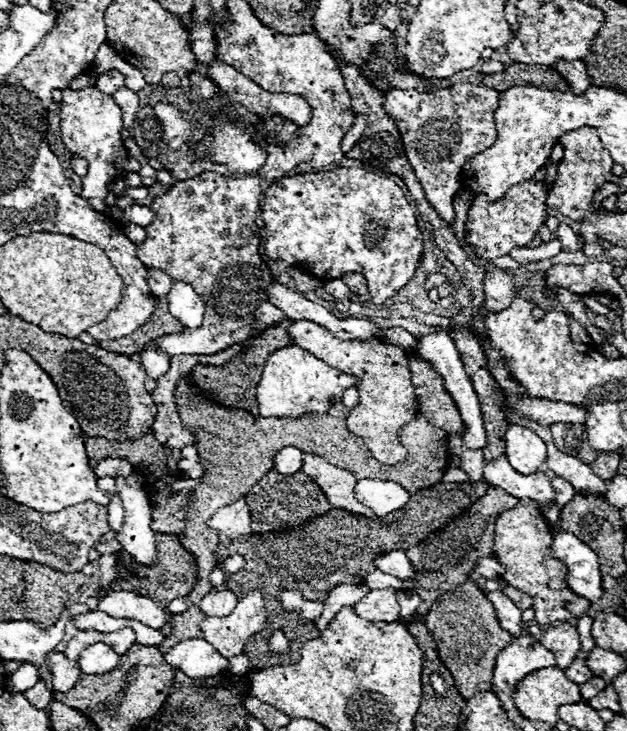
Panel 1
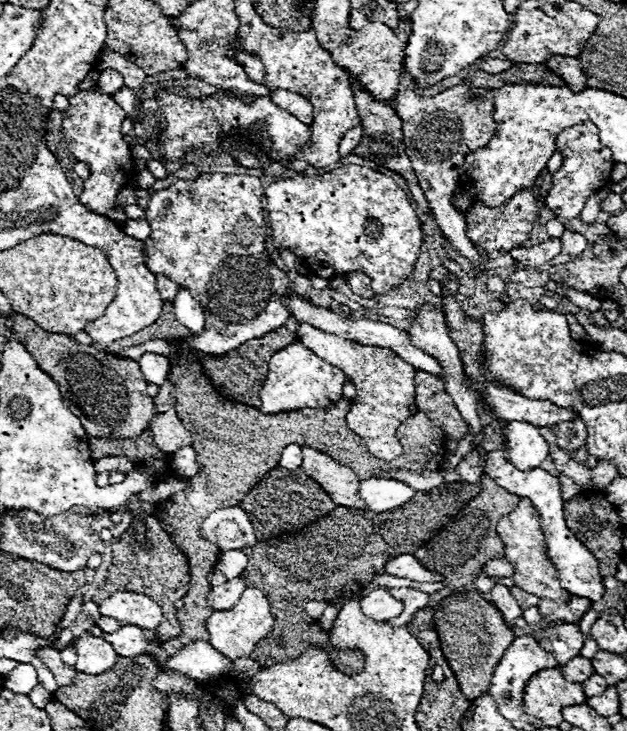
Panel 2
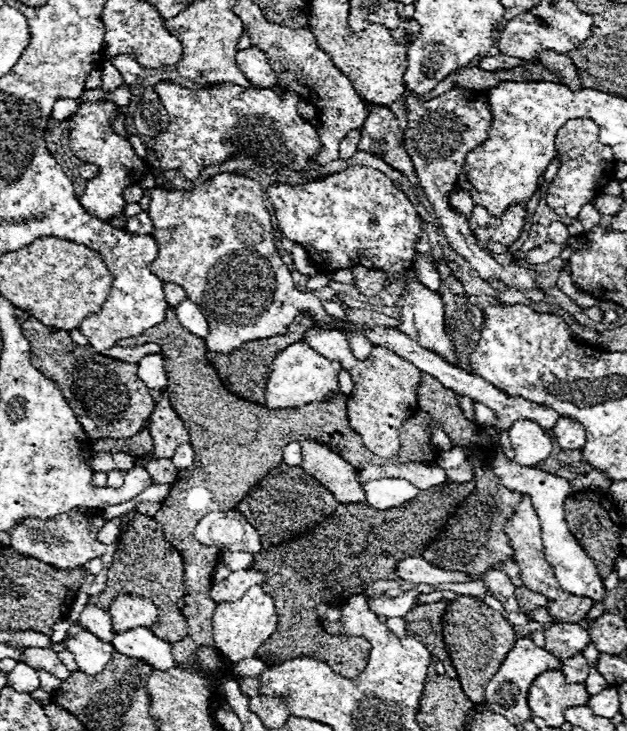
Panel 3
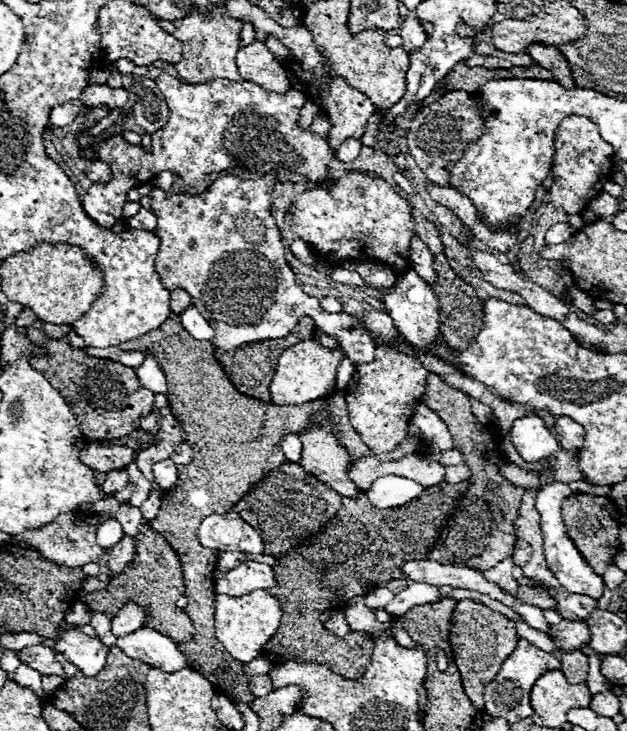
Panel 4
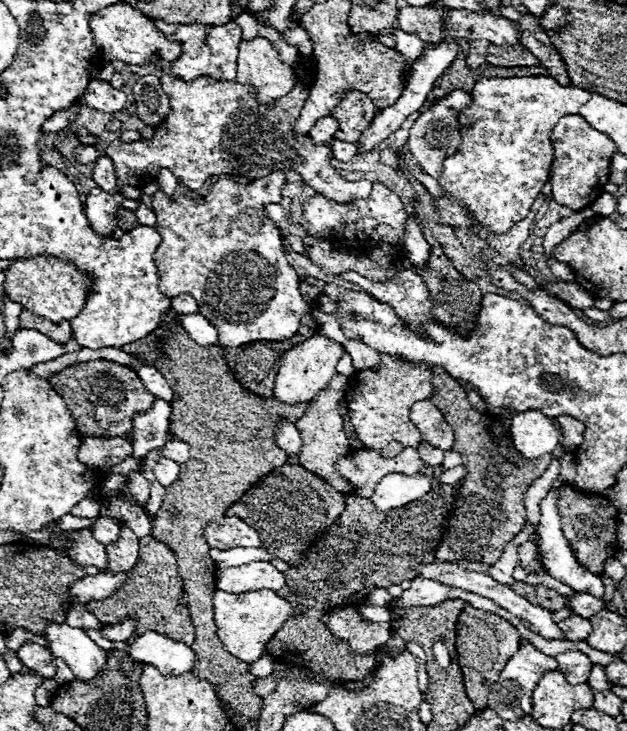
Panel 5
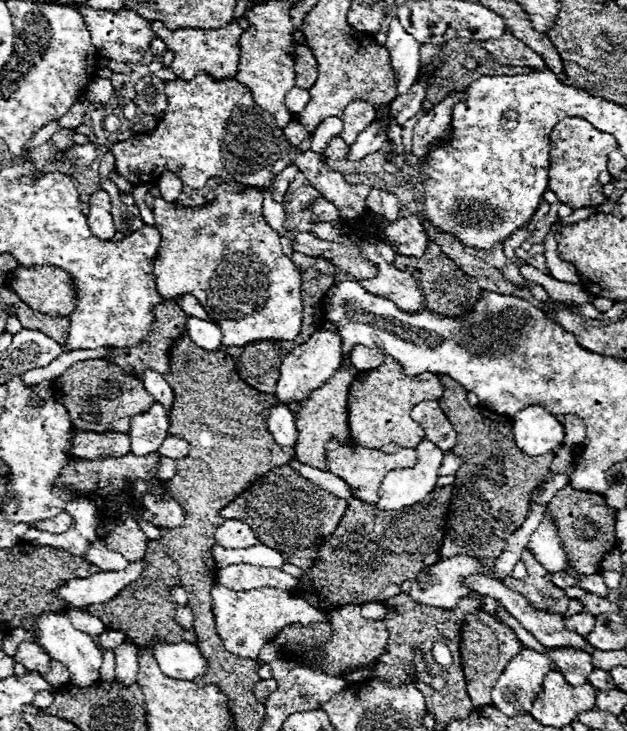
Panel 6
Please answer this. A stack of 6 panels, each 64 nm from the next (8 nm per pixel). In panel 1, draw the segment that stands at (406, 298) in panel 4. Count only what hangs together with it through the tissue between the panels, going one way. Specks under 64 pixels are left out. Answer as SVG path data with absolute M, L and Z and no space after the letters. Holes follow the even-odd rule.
M434 332L434 334L428 334L428 336L422 336L418 338L418 344L416 344L416 350L422 358L426 358L428 362L432 362L434 370L438 370L442 376L444 376L444 386L448 390L448 394L452 396L452 400L456 402L458 406L458 412L464 420L464 426L466 426L466 434L464 434L464 446L466 448L484 448L486 446L486 430L484 430L484 418L482 418L482 410L480 410L480 402L478 402L478 396L472 388L472 382L468 378L468 374L464 372L464 364L460 360L460 354L456 350L456 344L450 340L450 336L446 332Z

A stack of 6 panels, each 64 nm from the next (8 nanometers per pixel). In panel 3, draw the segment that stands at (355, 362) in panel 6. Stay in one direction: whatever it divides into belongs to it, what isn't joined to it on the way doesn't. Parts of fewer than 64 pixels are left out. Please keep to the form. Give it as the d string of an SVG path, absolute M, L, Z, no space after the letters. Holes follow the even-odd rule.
M216 174L192 190L152 188L148 190L148 196L148 216L154 222L152 236L158 242L158 256L150 266L154 274L158 274L158 278L182 286L188 298L200 306L210 326L210 334L204 338L208 352L228 354L244 342L284 334L288 324L298 316L300 310L310 310L312 314L328 320L328 314L324 312L320 300L314 294L294 288L292 274L276 252L276 232L264 202L264 188L260 182L248 176ZM358 330L358 332L354 332L354 334L348 334L348 342L350 342L350 350L354 352L354 356L356 358L366 358L368 354L370 354L370 350L374 348L374 344L370 344L364 336L362 336L362 332Z

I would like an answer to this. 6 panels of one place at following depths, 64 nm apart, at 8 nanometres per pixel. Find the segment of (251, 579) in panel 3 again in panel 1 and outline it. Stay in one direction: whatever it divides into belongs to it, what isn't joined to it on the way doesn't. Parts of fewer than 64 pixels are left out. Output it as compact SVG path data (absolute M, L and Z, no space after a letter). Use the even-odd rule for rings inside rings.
M212 590L210 594L206 594L200 602L200 610L206 616L226 616L234 610L236 606L236 594L230 590Z

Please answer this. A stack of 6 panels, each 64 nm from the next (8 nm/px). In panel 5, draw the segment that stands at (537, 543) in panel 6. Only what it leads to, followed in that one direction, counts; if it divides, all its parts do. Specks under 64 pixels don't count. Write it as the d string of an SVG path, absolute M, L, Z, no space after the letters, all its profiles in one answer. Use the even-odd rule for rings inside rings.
M554 488L550 490L542 502L540 502L540 512L542 512L542 520L538 524L538 534L540 534L540 550L542 550L542 562L544 562L544 568L546 572L560 580L562 584L570 586L574 592L584 592L584 594L590 594L590 596L596 596L596 598L602 598L604 594L604 584L602 584L602 578L598 574L592 574L588 572L584 566L580 566L576 562L576 556L568 544L568 540L564 538L562 534L562 524L560 524L560 514L558 514L558 494L560 494L562 488Z

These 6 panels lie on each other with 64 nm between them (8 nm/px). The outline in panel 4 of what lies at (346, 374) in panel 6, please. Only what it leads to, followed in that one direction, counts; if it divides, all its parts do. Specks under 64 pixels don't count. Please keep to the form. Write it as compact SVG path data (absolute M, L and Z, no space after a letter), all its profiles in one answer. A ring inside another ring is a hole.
M318 414L316 420L318 422L314 426L310 426L310 430L300 434L300 442L302 442L302 462L300 462L300 466L306 472L314 474L320 482L330 486L342 498L358 498L358 496L362 496L362 490L358 490L358 486L348 476L350 456L346 454L344 446L340 446L336 436L330 432L330 424L326 422L326 414Z

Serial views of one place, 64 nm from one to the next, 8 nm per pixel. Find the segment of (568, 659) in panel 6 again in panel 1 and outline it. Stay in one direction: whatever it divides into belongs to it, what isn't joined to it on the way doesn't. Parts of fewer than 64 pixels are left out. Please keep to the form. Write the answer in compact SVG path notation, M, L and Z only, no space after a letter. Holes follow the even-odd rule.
M576 658L576 660L566 668L566 678L576 684L586 684L586 682L590 682L590 678L594 678L594 674L592 674L590 668L584 664L584 660Z

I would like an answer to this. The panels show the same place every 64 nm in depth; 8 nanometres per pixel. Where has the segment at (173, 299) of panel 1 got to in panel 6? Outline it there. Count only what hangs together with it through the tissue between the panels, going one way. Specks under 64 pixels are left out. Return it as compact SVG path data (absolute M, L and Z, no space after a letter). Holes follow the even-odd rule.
M188 316L186 330L188 330L188 336L192 338L192 342L196 346L202 346L204 350L222 348L222 332L216 324L212 324L208 320L202 320L202 318Z

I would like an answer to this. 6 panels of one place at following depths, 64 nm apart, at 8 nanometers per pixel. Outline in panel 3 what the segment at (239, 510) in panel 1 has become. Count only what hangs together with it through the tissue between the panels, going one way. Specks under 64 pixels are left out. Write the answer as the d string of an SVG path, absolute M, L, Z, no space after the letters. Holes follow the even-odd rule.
M210 512L196 526L194 536L206 544L216 546L222 552L260 552L258 530L248 524L242 512Z

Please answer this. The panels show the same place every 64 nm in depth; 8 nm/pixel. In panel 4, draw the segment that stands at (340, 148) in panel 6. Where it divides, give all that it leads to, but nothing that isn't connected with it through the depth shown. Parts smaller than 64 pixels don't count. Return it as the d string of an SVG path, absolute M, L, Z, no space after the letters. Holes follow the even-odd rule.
M346 138L340 146L338 146L338 152L336 152L336 158L342 160L342 162L350 162L358 156L362 148L362 142L358 138Z

